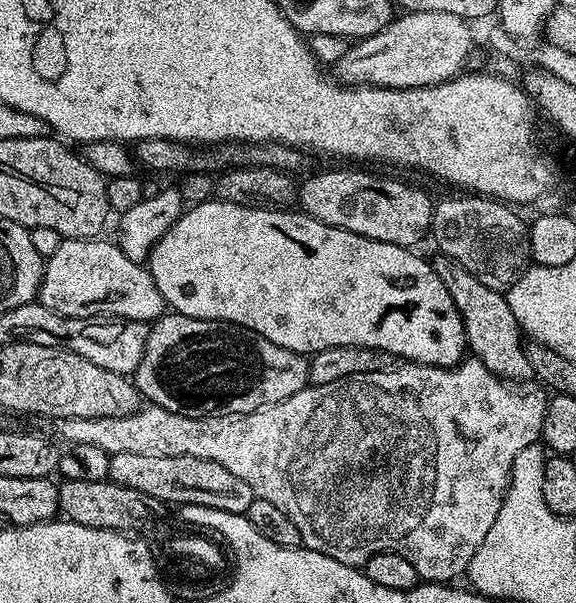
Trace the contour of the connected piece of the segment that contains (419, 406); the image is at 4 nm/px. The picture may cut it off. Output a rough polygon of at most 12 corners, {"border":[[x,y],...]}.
{"border":[[397,363],[69,445],[191,455],[301,545],[466,576],[547,393]]}

